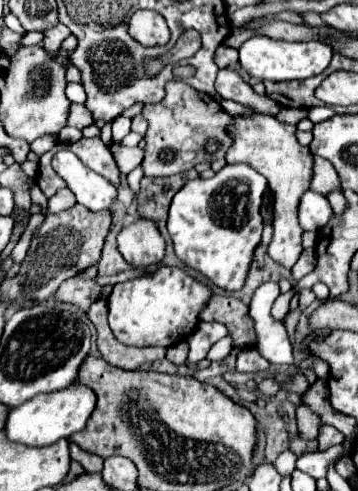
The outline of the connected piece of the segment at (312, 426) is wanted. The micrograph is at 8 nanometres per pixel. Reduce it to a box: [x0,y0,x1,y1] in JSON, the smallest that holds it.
[296,404,321,439]

